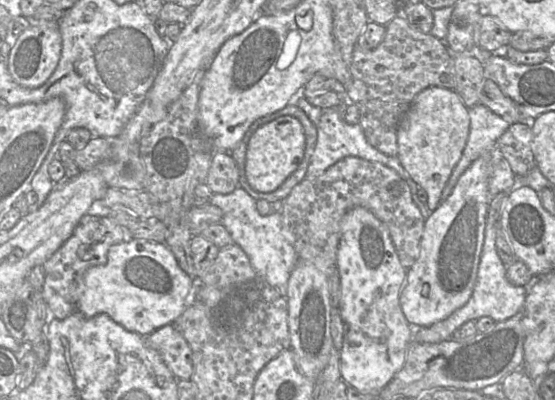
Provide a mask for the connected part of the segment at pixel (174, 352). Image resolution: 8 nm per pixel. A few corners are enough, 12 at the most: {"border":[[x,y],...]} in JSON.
{"border":[[175,324],[144,338],[177,379],[191,379],[192,349]]}

